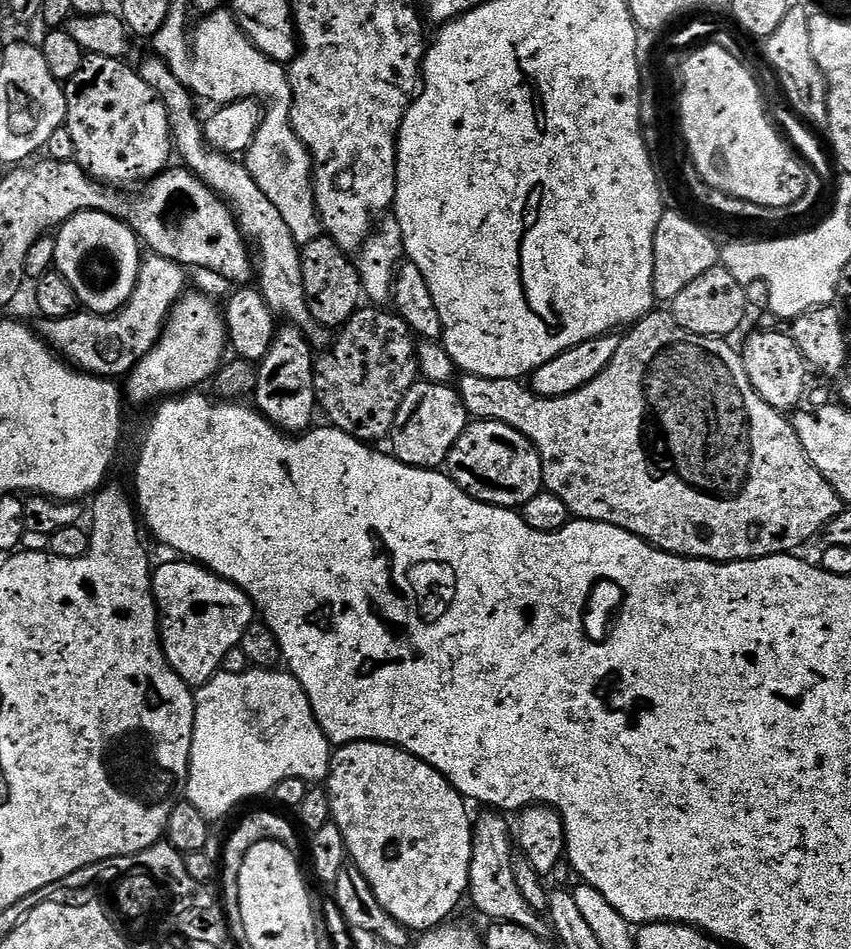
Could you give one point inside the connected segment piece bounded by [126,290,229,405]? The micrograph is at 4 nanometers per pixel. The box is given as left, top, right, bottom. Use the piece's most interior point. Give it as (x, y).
(190, 351)

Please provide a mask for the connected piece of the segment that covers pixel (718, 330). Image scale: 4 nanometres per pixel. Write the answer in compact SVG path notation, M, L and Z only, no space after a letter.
M717 266L706 270L706 274L701 274L696 281L690 282L690 286L685 286L682 294L678 294L678 298L670 302L670 311L678 326L682 326L682 330L690 330L690 334L728 338L731 337L731 332L738 331L744 324L744 315L748 312L748 292L749 289L740 284L738 278L730 274L730 270Z

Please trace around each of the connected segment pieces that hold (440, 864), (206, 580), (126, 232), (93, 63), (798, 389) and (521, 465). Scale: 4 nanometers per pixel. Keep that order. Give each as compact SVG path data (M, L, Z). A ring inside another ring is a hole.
M355 740L352 744L339 745L332 758L332 767L328 769L326 791L332 807L332 823L338 826L338 830L342 830L342 838L348 847L351 863L365 876L366 882L373 888L374 897L382 904L386 913L409 930L416 930L416 928L431 930L443 925L451 917L448 915L459 906L460 899L465 899L468 890L474 820L471 815L468 817L469 805L461 796L460 791L426 762L422 762L416 756L411 756L409 752L405 752L404 749L394 744L381 744L378 740Z
M172 558L176 560L168 560L165 564L157 563L152 570L152 597L156 599L156 614L160 621L160 645L164 647L166 658L170 662L170 666L181 678L188 683L188 687L198 690L207 680L211 680L223 669L226 654L230 654L230 650L241 647L243 636L246 635L248 629L253 627L254 621L257 619L258 613L250 599L244 591L238 586L234 586L229 580L223 580L221 576L217 576L215 572L211 572L209 568L204 568L201 564L197 564L187 558Z
M79 212L59 225L55 238L55 269L64 273L64 277L74 286L77 301L87 311L105 314L117 312L128 301L130 294L134 294L134 286L138 282L138 274L140 273L142 259L140 248L142 249L142 244L125 221L105 212Z
M89 55L85 59L83 66L78 70L78 74L74 74L74 78L67 80L66 87L64 88L64 97L68 103L66 127L74 140L74 150L76 151L75 163L79 164L93 180L101 181L109 186L124 186L120 184L137 184L136 186L140 186L159 176L161 172L165 171L173 163L174 145L172 142L172 127L168 121L166 106L162 102L162 98L158 94L154 94L154 90L150 90L150 86L146 86L146 82L141 78L139 71L133 65L131 68L128 62L124 60Z
M787 331L756 332L745 342L742 355L746 366L746 378L750 378L750 386L758 390L758 394L767 404L785 414L801 407L800 399L803 396L805 399L810 388L810 383L808 384L810 365L792 335Z
M473 419L466 431L454 442L446 461L447 475L466 494L478 502L492 504L495 508L523 509L530 498L534 498L544 488L542 462L538 450L518 430L506 426L497 420Z

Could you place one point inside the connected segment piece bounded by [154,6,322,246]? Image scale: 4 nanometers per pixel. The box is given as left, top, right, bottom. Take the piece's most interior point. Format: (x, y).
(224, 66)

